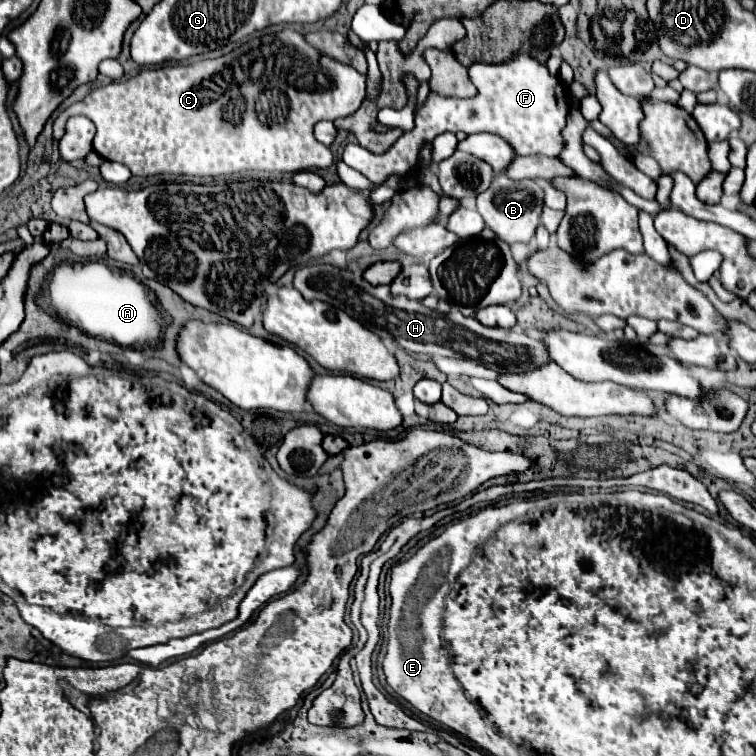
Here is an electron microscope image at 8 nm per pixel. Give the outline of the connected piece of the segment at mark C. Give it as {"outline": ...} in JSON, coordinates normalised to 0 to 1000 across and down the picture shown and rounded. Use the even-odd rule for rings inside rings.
{"outline":[[[376,38],[362,46],[339,49],[339,54],[328,54],[328,57],[317,60],[315,65],[310,65],[307,70],[294,73],[288,78],[272,78],[272,81],[262,81],[257,86],[196,91],[196,94],[185,94],[180,102],[175,102],[164,110],[146,110],[146,112],[130,115],[130,118],[119,120],[108,134],[93,139],[87,144],[87,149],[77,152],[77,157],[71,163],[71,176],[77,176],[77,181],[79,181],[85,176],[85,165],[90,160],[90,155],[95,155],[95,152],[116,155],[127,165],[124,200],[143,213],[156,213],[156,216],[167,218],[175,226],[175,231],[180,231],[180,234],[198,234],[198,231],[209,231],[209,229],[262,231],[262,234],[286,234],[286,231],[302,231],[302,229],[317,229],[317,226],[392,229],[392,226],[402,226],[410,221],[429,221],[431,224],[442,216],[439,200],[415,184],[413,171],[423,157],[447,157],[447,155],[466,152],[476,142],[481,128],[484,128],[484,99],[476,99],[468,89],[447,86],[447,81],[437,81],[437,75],[431,75],[431,73],[421,70],[415,62],[405,60],[405,54],[397,44],[392,44],[386,38]],[[341,134],[352,134],[352,165],[341,157],[341,142],[344,142]]]}

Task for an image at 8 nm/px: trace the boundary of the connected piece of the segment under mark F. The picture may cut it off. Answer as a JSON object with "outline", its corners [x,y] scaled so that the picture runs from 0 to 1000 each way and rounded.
{"outline":[[[688,70],[680,81],[664,86],[640,86],[630,83],[619,91],[624,110],[632,123],[622,131],[582,128],[569,123],[563,136],[550,149],[550,168],[542,176],[534,176],[511,202],[495,205],[476,192],[458,192],[452,213],[484,231],[492,242],[505,242],[513,231],[542,231],[553,221],[553,200],[558,189],[571,187],[587,173],[614,173],[614,176],[653,176],[680,192],[683,205],[725,205],[735,208],[743,197],[743,165],[749,165],[746,136],[738,134],[738,104],[730,102],[722,86],[701,78],[696,70]]]}

